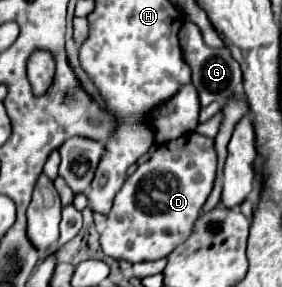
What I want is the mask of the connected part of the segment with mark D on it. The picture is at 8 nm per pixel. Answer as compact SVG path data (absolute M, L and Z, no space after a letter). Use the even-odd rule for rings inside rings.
M192 132L160 144L152 158L140 164L116 194L106 228L100 234L102 252L130 264L168 256L192 234L192 226L212 190L214 176L216 152L212 152L212 140Z

